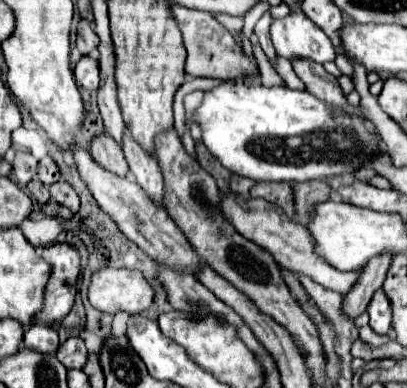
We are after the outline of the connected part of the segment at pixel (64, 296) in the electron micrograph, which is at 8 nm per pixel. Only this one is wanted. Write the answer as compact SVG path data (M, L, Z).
M56 242L54 246L46 246L42 250L42 258L52 266L52 276L46 286L44 296L44 310L36 316L36 320L62 320L74 306L76 296L76 280L80 276L80 254L78 250L68 242Z

